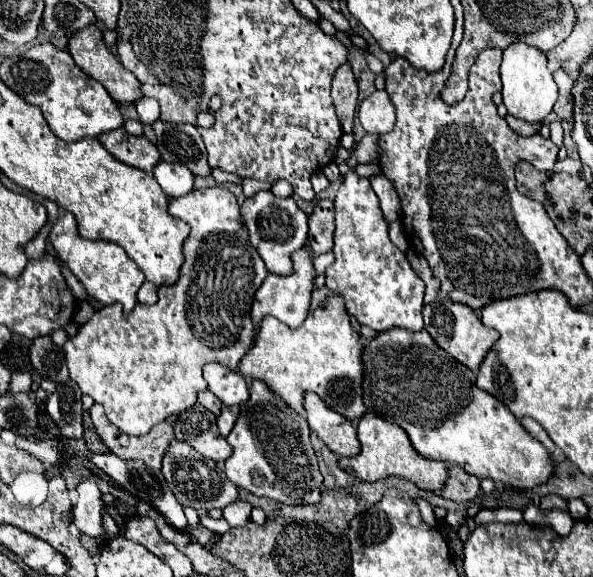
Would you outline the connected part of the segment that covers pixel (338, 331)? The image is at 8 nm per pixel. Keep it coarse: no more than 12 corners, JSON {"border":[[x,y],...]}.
{"border":[[324,286],[300,328],[260,320],[238,364],[298,414],[304,392],[354,422],[358,332]]}

